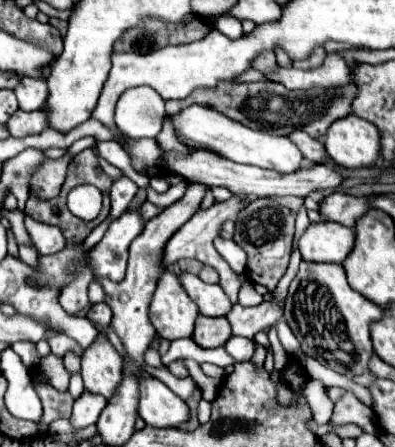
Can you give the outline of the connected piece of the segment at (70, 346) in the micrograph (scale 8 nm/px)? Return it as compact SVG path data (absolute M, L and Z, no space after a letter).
M51 334L51 338L47 338L47 342L51 346L51 352L57 356L63 356L67 350L75 350L77 354L83 354L83 348L65 334Z

